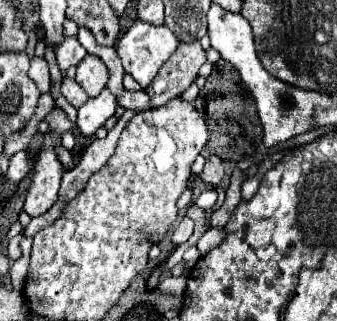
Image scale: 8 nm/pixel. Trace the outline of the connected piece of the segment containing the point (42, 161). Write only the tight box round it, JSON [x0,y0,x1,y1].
[25,128,63,218]

